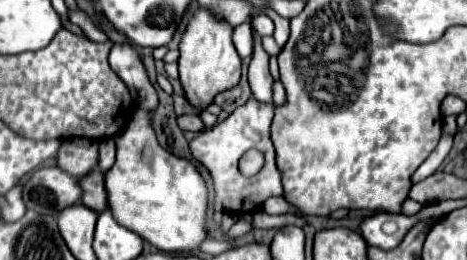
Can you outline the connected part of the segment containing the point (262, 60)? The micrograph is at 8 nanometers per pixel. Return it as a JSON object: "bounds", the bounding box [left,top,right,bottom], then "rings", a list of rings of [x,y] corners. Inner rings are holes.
{"bounds":[248,26,274,102],"rings":[[[252,26],[252,36],[254,36],[254,52],[252,52],[250,68],[248,68],[248,80],[250,80],[252,96],[260,102],[272,102],[274,78],[268,72],[268,54],[262,48],[262,38],[256,36],[254,26]]]}

